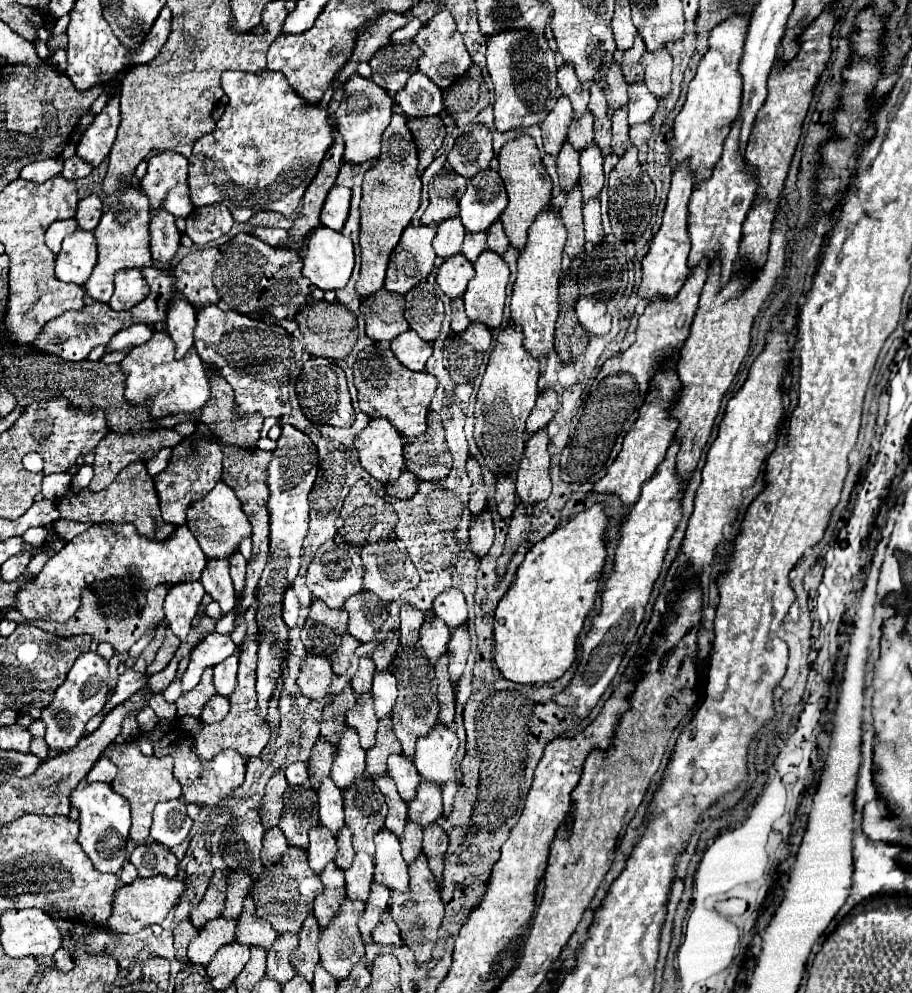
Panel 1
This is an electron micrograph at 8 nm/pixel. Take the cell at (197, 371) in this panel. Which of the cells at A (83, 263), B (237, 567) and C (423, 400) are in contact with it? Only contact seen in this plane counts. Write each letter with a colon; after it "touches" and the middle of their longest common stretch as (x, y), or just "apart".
A: apart
B: apart
C: apart

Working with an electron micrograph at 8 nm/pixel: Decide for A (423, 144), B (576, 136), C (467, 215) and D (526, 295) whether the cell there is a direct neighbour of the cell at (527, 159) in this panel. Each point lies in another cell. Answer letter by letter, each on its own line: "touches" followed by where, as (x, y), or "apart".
A: apart
B: apart
C: touches (505, 191)
D: touches (531, 225)

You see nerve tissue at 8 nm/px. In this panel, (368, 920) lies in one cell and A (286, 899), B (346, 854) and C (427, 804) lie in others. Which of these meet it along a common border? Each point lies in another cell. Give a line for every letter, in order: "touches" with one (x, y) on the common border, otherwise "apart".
A: apart
B: apart
C: apart

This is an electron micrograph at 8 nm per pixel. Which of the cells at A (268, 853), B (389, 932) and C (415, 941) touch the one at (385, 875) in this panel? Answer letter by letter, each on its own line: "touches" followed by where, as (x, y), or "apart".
A: apart
B: apart
C: touches (408, 882)

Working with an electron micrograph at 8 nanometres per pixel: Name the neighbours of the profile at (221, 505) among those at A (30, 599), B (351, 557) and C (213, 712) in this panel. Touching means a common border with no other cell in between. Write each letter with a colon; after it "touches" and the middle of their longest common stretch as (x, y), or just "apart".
A: touches (196, 540)
B: apart
C: apart

